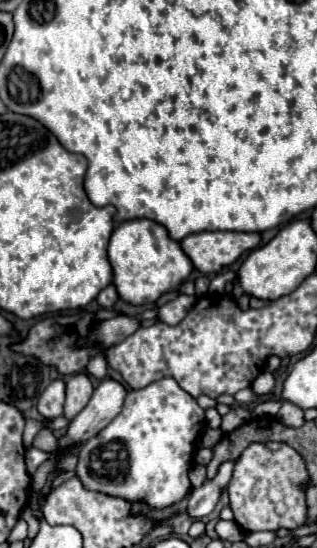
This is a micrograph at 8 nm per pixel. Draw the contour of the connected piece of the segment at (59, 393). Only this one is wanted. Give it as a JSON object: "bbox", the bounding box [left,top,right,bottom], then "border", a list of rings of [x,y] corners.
{"bbox":[37,378,65,420],"border":[[[57,378],[41,394],[37,410],[47,420],[51,420],[51,418],[57,418],[57,416],[63,414],[63,404],[65,404],[65,382],[61,378]]]}

